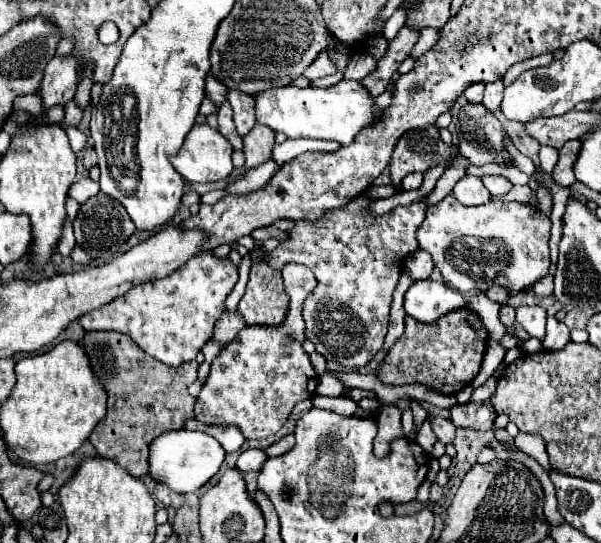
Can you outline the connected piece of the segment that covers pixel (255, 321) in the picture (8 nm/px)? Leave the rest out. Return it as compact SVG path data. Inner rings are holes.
M264 263L252 265L246 293L238 303L238 313L248 325L280 325L286 313L286 293L280 271Z

